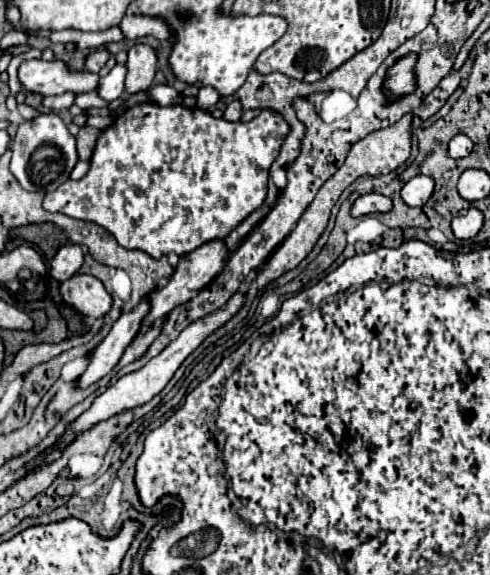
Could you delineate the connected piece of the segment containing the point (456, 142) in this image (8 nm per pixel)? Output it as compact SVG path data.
M457 134L457 136L451 138L451 142L449 142L449 156L451 156L451 158L465 158L471 150L473 150L473 142L471 142L471 138L465 136L465 134Z

